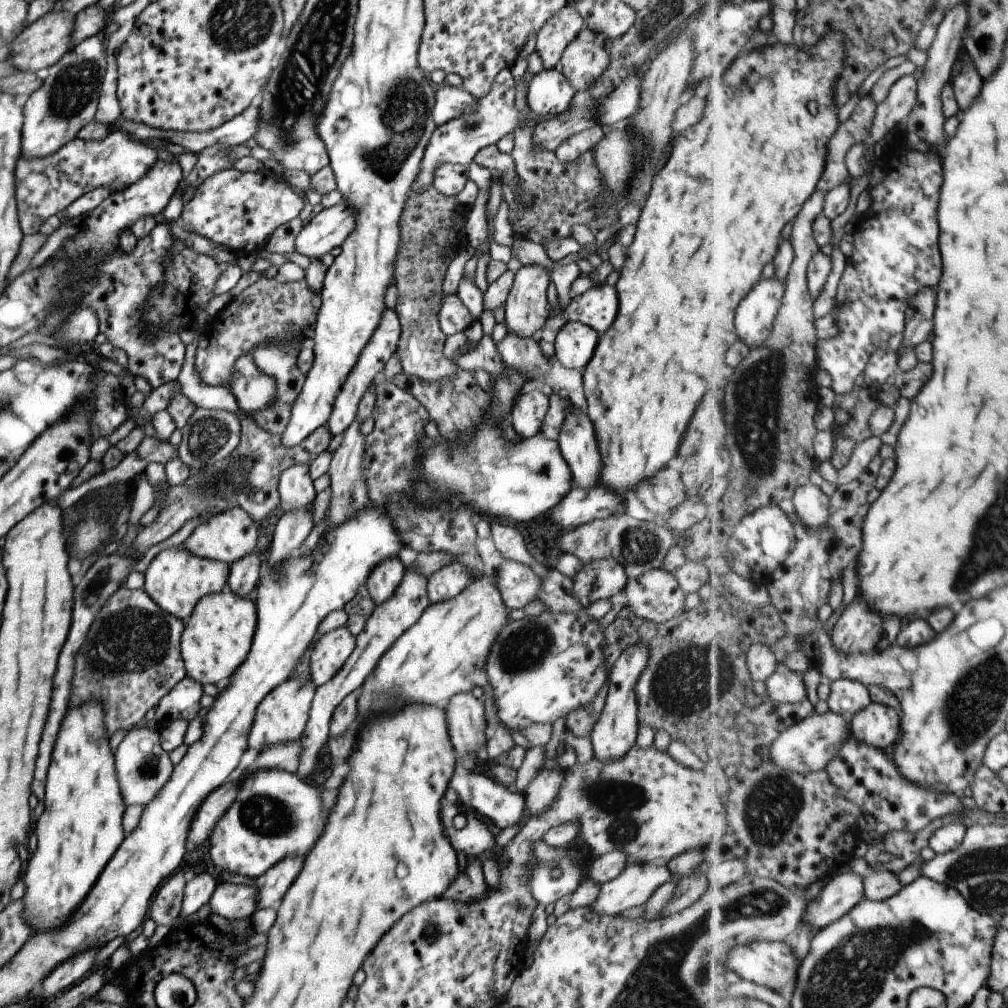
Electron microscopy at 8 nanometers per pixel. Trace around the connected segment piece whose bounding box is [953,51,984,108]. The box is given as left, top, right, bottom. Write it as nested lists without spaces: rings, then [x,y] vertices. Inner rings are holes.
[[[968,51],[962,56],[962,60],[964,60],[962,72],[954,78],[953,83],[962,108],[968,108],[968,106],[980,96],[978,92],[980,92],[982,86],[984,86],[984,78],[982,78],[982,74],[978,72],[976,62],[974,62],[974,58],[970,56]]]

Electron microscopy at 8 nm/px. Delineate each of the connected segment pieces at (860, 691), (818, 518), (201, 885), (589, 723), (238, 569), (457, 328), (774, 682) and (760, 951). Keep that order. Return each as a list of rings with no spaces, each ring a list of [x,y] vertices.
[[[840,679],[831,684],[832,689],[828,699],[830,710],[844,714],[852,720],[857,712],[872,706],[873,698],[867,684],[856,679]]]
[[[816,484],[802,486],[792,500],[797,516],[802,518],[808,530],[820,530],[832,516],[832,498]]]
[[[208,872],[191,874],[186,882],[181,906],[180,923],[186,923],[186,918],[198,912],[204,904],[210,902],[218,883]]]
[[[609,683],[600,688],[600,691],[592,702],[588,702],[586,706],[580,706],[576,710],[572,710],[566,719],[566,728],[576,737],[590,737],[594,724],[598,722],[601,712],[603,711]]]
[[[254,553],[247,554],[233,565],[229,565],[227,588],[238,596],[253,597],[263,573],[261,566],[262,562]]]
[[[457,293],[446,294],[440,302],[438,324],[449,337],[457,332],[464,332],[476,322],[470,310],[464,306]]]
[[[781,662],[779,669],[767,681],[770,699],[790,704],[790,702],[804,702],[808,700],[808,686],[805,674],[796,672]]]
[[[786,941],[778,942],[754,942],[738,946],[734,954],[730,954],[730,968],[734,979],[746,979],[761,986],[780,992],[788,984],[792,984],[794,990],[797,989],[798,981],[801,976],[801,959],[794,954],[791,943]]]

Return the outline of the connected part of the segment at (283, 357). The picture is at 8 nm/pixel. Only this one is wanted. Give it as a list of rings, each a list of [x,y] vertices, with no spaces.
[[[261,277],[211,317],[198,337],[195,368],[200,380],[208,386],[225,386],[233,372],[234,362],[242,354],[252,352],[252,360],[258,370],[276,380],[278,402],[254,412],[251,417],[258,428],[270,434],[284,434],[290,422],[293,401],[300,394],[306,378],[305,373],[297,367],[297,354],[294,350],[298,350],[298,342],[312,335],[320,304],[321,294],[314,294],[304,279],[282,284],[274,277]]]

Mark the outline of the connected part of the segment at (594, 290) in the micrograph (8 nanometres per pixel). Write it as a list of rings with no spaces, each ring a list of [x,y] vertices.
[[[607,282],[604,285],[594,285],[570,300],[563,312],[568,321],[587,324],[602,334],[610,328],[618,314],[616,288]]]

